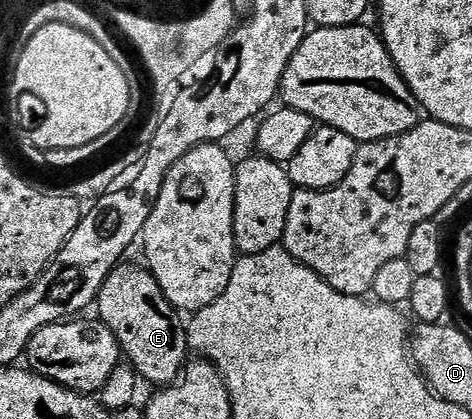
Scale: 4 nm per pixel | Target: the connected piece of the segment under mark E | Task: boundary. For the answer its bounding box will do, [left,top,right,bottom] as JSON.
[96,262,190,386]

